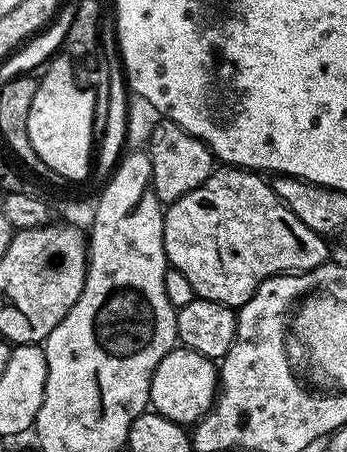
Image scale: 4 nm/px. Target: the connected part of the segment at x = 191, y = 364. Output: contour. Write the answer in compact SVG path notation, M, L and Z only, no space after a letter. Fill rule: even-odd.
M178 345L168 352L160 365L156 365L154 376L150 379L150 407L173 423L194 425L213 407L219 386L220 371L215 360Z

